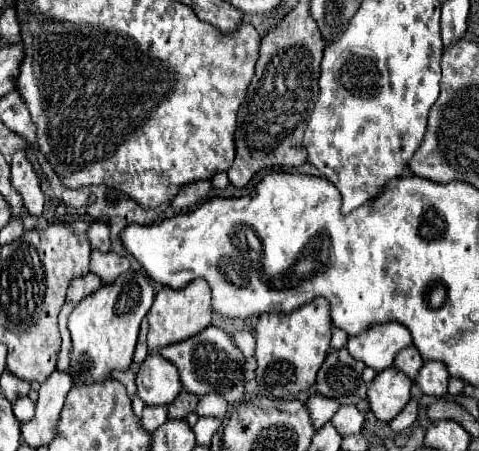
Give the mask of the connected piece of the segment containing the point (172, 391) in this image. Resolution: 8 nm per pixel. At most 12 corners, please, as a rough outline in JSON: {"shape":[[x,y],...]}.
{"shape":[[159,353],[137,371],[145,405],[169,405],[181,391],[179,371]]}

